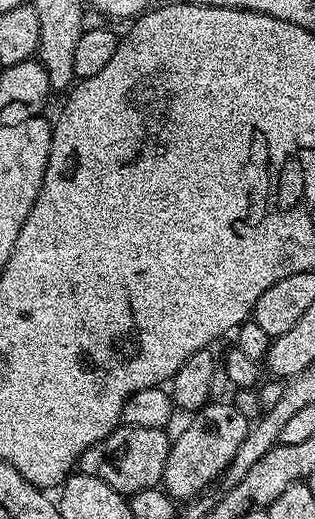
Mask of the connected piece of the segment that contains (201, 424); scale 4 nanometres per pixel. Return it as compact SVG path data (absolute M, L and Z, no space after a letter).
M214 401L203 406L194 414L191 425L187 425L171 443L169 459L165 463L162 488L172 498L194 499L210 485L214 486L229 467L233 455L237 455L237 447L245 439L249 422L241 411L237 411L234 403Z

